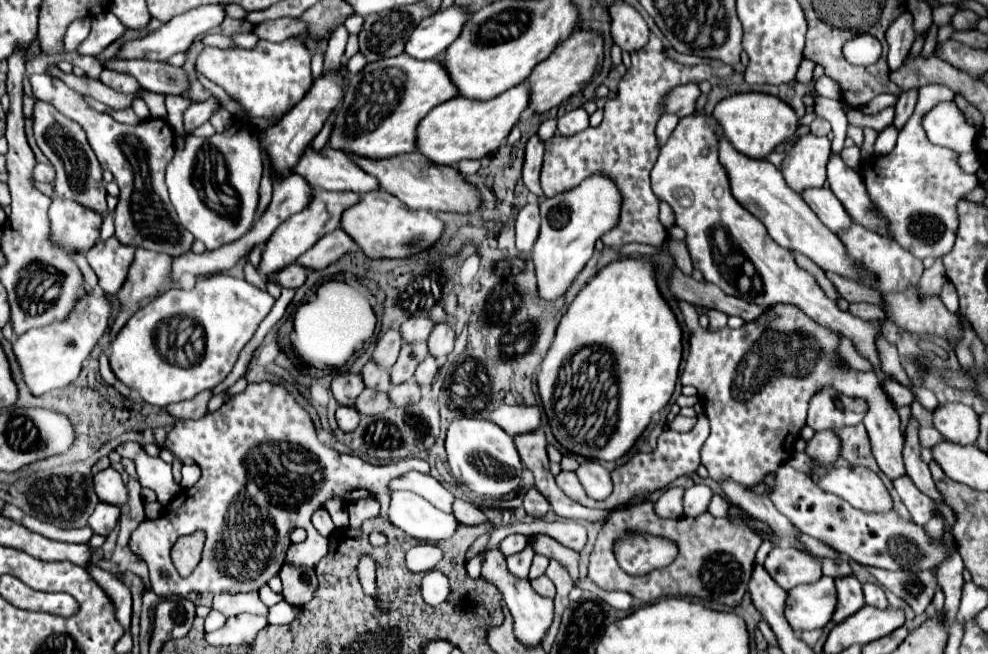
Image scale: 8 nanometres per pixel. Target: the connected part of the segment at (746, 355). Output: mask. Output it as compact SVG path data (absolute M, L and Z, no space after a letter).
M680 302L680 310L690 328L690 354L686 358L686 368L680 376L683 386L693 386L698 398L704 406L704 412L710 420L710 436L702 446L702 464L708 468L710 478L720 480L736 480L738 484L752 486L760 482L768 472L774 472L780 464L790 458L792 444L798 438L802 426L806 424L808 400L822 386L836 386L846 396L864 398L868 404L868 412L864 416L864 426L872 440L872 454L878 466L886 472L890 480L906 474L902 462L902 446L904 436L900 432L900 416L896 404L890 404L888 394L882 388L882 380L874 372L852 370L838 356L840 332L832 332L822 324L814 324L810 316L804 316L800 308L792 308L792 304L776 304L770 306L758 320L746 322L738 330L720 330L708 332L698 322L698 312L692 304Z

